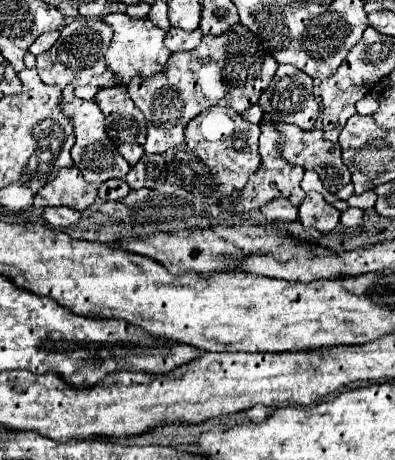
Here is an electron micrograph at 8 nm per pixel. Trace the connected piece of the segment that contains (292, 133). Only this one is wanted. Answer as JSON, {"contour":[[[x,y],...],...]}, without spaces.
{"contour":[[[263,117],[265,123],[273,125],[279,133],[281,133],[281,141],[279,141],[279,151],[281,157],[289,163],[289,165],[299,165],[303,169],[311,169],[319,175],[321,183],[325,189],[329,189],[331,193],[337,193],[339,189],[343,189],[349,181],[351,181],[351,173],[345,167],[343,159],[341,159],[341,151],[339,145],[329,143],[323,139],[323,131],[313,129],[313,131],[303,131],[297,125],[289,125],[289,123],[281,123],[281,121],[271,121],[267,117]]]}

